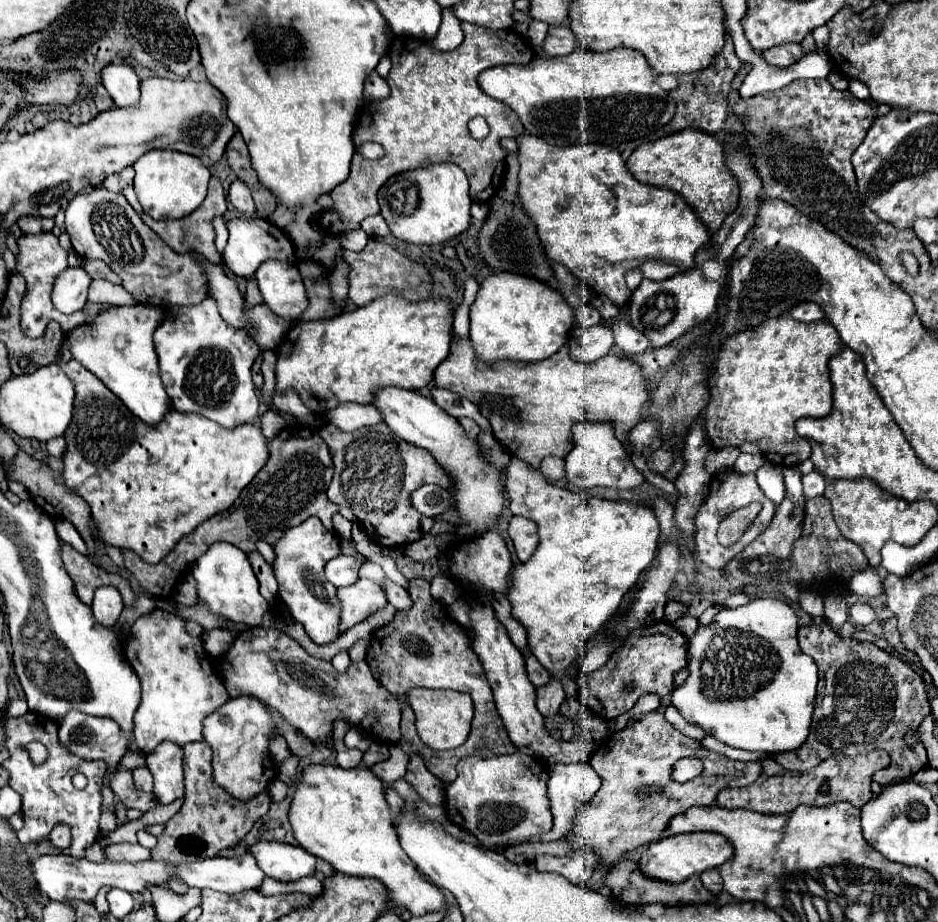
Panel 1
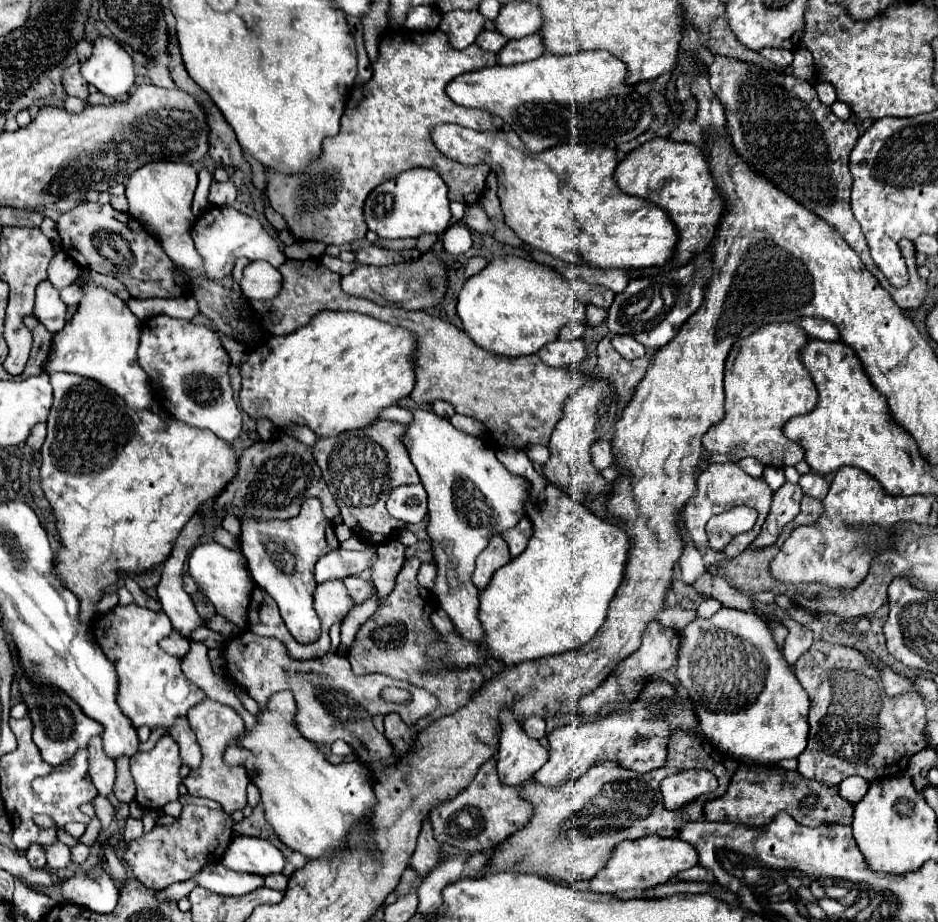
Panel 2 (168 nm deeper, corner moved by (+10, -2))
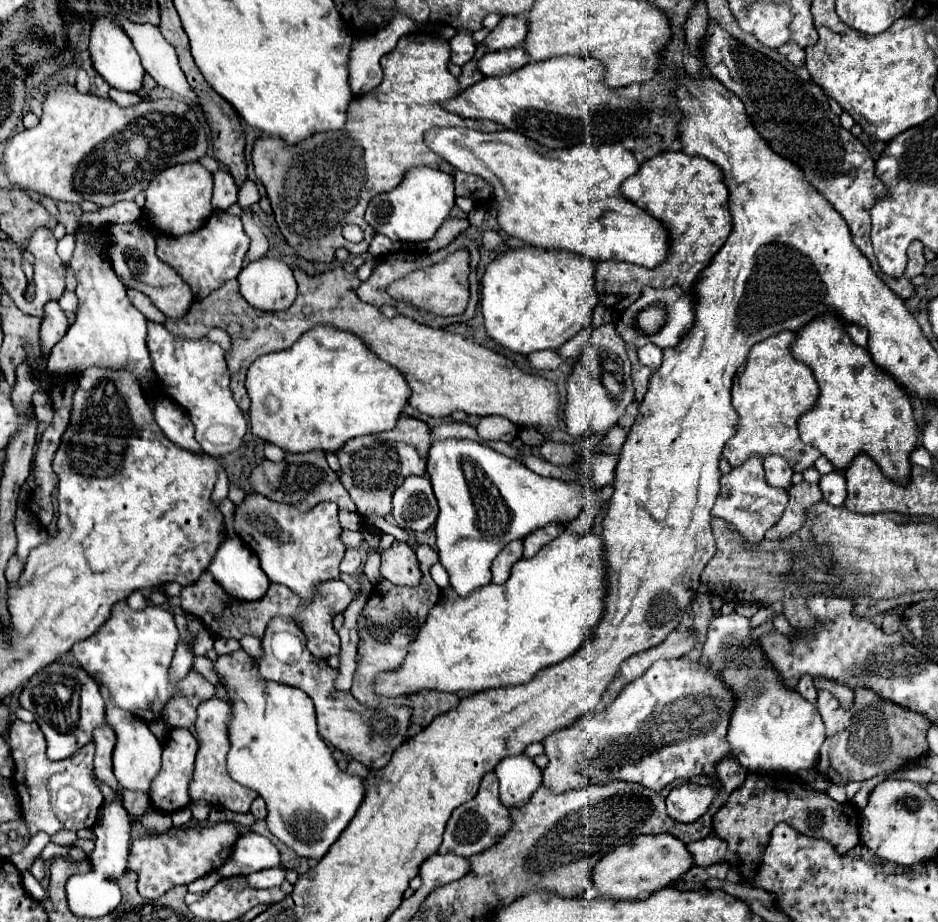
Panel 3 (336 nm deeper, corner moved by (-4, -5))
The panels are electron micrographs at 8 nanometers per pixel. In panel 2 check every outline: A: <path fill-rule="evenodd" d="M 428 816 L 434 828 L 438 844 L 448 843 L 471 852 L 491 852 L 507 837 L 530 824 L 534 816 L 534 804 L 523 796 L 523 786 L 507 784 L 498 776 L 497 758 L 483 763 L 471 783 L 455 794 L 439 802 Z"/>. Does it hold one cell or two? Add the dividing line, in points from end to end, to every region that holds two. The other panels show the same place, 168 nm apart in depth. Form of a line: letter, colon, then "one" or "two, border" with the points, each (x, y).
A: one

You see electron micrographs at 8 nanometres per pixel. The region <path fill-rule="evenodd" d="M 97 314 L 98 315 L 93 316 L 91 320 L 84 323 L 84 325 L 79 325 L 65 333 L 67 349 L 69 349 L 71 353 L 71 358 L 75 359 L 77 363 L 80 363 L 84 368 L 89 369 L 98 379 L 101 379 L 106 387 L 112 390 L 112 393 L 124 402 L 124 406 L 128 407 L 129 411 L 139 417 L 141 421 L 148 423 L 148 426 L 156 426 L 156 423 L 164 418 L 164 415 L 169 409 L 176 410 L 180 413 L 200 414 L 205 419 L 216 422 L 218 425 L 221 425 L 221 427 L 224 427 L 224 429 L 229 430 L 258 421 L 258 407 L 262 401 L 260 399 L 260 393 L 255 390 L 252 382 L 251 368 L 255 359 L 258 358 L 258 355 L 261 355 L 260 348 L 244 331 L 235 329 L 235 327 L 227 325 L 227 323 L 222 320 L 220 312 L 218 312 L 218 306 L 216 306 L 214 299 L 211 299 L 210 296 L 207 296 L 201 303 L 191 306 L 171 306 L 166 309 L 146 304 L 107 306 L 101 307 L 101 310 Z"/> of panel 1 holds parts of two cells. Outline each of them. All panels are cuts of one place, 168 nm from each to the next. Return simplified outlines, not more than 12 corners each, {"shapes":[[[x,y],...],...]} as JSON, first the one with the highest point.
{"shapes":[[[214,299],[166,308],[153,340],[171,410],[258,421],[260,348]],[[101,307],[65,333],[71,358],[133,415],[171,408],[153,340],[165,309]]]}

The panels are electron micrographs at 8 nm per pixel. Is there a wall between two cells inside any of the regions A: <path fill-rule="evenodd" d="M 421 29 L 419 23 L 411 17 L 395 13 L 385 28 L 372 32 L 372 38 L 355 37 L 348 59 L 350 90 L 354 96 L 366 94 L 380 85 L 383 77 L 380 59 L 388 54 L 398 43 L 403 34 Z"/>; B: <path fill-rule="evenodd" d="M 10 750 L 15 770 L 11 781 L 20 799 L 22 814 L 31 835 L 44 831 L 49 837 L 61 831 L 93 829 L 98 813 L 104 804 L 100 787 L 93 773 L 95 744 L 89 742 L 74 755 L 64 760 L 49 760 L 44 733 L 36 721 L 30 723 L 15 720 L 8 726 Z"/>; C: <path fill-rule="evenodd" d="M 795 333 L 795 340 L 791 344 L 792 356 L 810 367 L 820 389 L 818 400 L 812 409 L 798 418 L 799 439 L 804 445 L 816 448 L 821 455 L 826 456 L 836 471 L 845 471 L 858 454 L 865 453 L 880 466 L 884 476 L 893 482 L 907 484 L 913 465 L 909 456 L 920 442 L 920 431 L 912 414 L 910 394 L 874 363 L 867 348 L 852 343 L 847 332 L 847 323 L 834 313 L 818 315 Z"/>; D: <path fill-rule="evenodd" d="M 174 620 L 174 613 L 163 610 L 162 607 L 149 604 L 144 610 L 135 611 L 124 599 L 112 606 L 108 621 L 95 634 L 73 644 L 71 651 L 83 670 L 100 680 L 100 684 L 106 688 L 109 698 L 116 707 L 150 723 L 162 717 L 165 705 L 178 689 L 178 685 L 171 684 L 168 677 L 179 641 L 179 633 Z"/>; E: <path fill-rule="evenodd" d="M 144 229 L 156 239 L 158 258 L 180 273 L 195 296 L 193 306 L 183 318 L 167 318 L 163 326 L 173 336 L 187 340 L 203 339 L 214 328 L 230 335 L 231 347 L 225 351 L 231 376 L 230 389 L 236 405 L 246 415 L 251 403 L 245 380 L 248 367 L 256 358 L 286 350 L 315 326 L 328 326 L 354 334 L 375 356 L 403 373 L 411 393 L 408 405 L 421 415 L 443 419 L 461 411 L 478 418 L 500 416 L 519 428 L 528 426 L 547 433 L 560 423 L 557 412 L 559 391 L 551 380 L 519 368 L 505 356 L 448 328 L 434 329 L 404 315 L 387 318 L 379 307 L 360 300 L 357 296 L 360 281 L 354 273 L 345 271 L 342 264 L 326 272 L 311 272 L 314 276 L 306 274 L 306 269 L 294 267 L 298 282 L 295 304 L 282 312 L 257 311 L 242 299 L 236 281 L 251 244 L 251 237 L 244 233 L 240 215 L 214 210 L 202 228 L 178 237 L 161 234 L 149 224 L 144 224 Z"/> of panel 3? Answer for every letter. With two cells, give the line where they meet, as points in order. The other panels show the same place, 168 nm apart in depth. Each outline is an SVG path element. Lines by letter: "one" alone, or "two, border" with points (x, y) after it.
A: one
B: one
C: one
D: one
E: two, border (235, 279), (226, 280), (205, 297), (195, 301)

